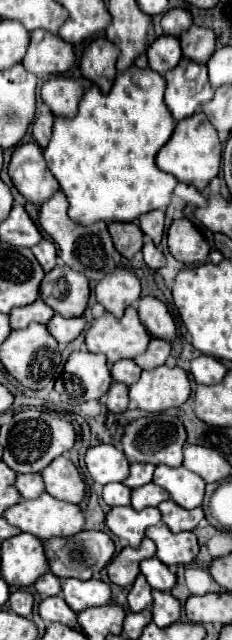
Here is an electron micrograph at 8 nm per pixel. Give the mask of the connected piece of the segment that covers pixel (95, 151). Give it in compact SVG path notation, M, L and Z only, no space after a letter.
M132 65L124 73L118 73L108 95L92 85L84 93L80 109L74 117L56 117L50 143L44 149L44 159L52 175L58 179L60 189L68 197L68 215L72 221L80 225L92 225L96 221L105 221L107 224L113 221L133 222L140 215L162 209L170 203L170 195L178 181L160 171L154 163L156 153L170 139L176 125L168 113L168 107L164 105L164 89L166 81L160 73Z

